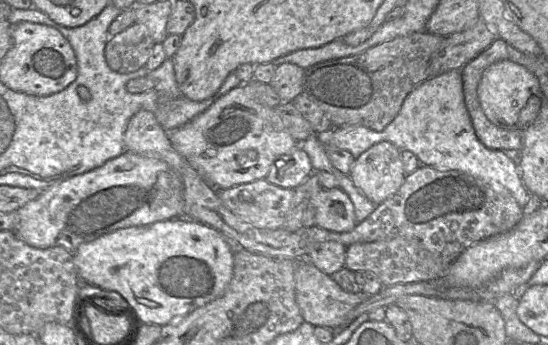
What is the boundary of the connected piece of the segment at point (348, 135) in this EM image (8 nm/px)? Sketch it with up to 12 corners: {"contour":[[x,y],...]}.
{"contour":[[461,69],[417,85],[382,131],[332,127],[355,159],[388,141],[421,165],[498,182],[521,207],[519,166],[478,139]]}

